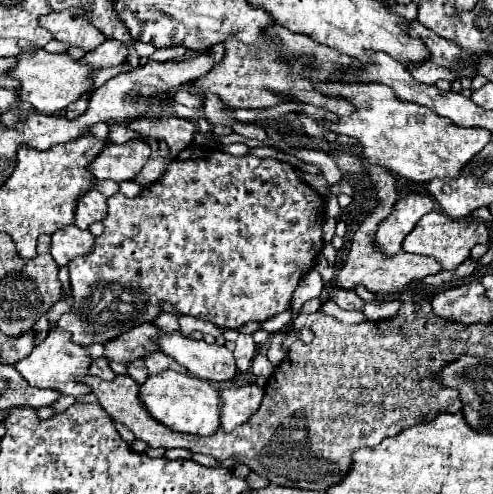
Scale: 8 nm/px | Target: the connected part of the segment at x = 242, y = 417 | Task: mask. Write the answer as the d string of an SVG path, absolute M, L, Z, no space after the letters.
M244 385L244 387L228 387L222 393L224 407L222 407L222 429L230 433L234 427L246 423L260 407L264 391L258 385Z

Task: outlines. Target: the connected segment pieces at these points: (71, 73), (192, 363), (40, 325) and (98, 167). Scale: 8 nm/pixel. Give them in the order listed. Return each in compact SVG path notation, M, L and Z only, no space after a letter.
M30 45L22 47L22 53L18 57L18 65L14 67L12 75L20 79L20 99L28 101L36 111L54 115L64 111L70 103L78 101L82 95L94 91L94 81L92 81L92 67L78 63L70 53L48 53L42 47Z
M160 331L158 345L168 357L198 379L232 381L236 375L234 355L224 345L208 345L202 339L194 341L182 333L166 335L166 331Z
M44 314L33 327L33 330L35 331L34 346L40 344L45 339L48 329L50 329L48 316L47 314Z
M134 139L124 145L108 143L106 149L94 159L94 165L90 165L90 171L98 181L134 181L134 177L146 165L148 157L150 147L144 141Z

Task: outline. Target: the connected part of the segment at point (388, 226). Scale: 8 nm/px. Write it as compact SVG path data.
M410 193L394 205L392 215L378 227L376 241L378 247L386 255L394 255L402 249L404 237L414 229L418 219L434 209L434 201L428 195L420 193Z

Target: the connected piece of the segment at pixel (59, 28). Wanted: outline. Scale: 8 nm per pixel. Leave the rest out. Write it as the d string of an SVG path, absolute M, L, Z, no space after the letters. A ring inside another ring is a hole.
M70 7L60 13L50 13L42 17L40 25L48 29L56 41L70 43L72 47L86 47L92 51L102 41L106 41L106 35L88 17L84 17L84 9L80 7Z

